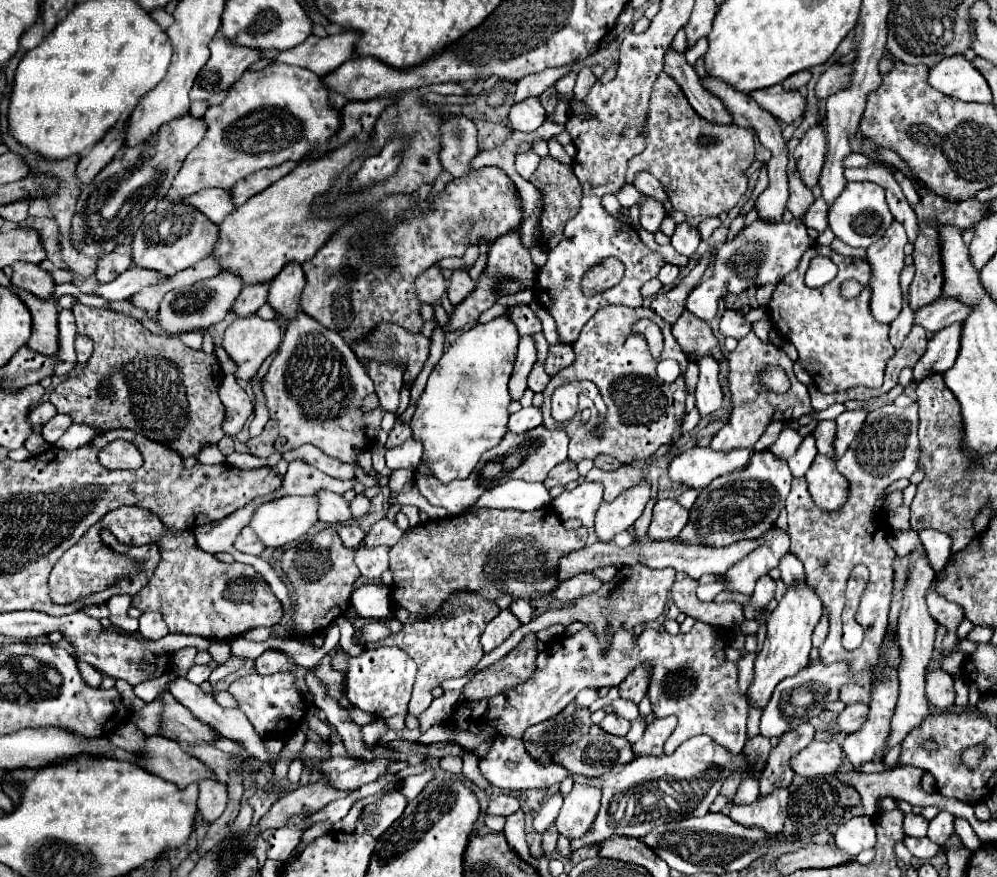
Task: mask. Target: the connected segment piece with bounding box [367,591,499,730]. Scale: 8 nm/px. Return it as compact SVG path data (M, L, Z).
M467 591L461 595L455 595L451 601L445 601L439 615L431 615L425 621L407 623L403 625L403 631L397 635L389 635L389 639L383 639L381 643L373 643L367 647L379 647L379 645L395 645L403 651L407 651L415 663L419 665L411 699L408 704L408 713L405 727L416 729L420 727L417 718L431 704L433 696L431 691L441 685L445 679L463 677L471 667L479 663L483 657L479 637L485 631L485 625L499 613L499 607L495 603L489 603L487 599L481 599L481 595L469 595Z

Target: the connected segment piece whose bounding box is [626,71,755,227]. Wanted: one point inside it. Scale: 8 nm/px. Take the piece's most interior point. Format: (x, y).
(702, 166)

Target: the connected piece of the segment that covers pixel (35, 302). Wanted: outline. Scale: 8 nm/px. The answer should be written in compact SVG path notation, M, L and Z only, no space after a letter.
M13 285L9 289L27 305L33 319L33 333L31 341L27 341L27 347L41 355L53 357L57 353L57 301L35 299L35 295L29 295L27 291L21 291Z

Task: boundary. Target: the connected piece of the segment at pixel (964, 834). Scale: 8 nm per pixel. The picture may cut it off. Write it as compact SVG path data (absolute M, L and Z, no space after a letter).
M957 817L957 819L955 819L955 833L961 837L961 841L965 843L965 847L967 847L969 851L975 851L975 847L981 845L981 841L979 841L977 835L973 833L971 825L969 825L967 819L963 819L963 817Z

